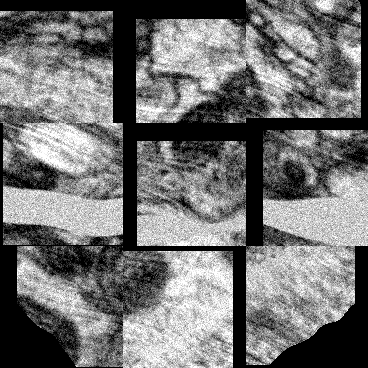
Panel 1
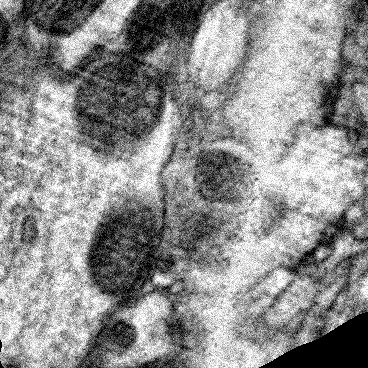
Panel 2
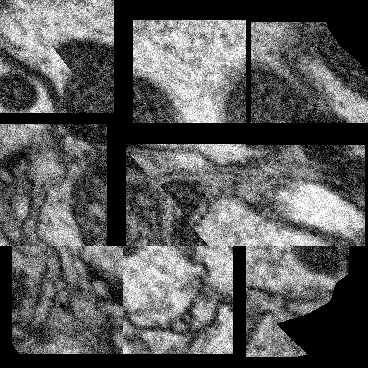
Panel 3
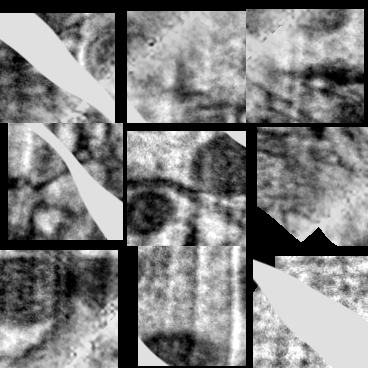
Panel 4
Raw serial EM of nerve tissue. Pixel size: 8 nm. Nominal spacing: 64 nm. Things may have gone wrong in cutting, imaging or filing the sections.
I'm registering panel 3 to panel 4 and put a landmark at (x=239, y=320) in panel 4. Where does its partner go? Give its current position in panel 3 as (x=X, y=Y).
(x=218, y=112)

